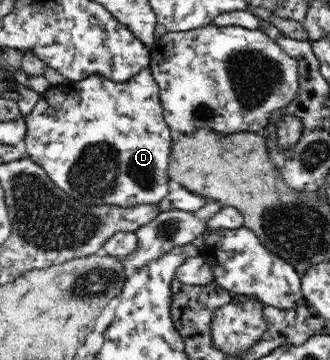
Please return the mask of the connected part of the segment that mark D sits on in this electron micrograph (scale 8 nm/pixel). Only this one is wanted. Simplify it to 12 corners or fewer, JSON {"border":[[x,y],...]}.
{"border":[[151,69],[48,88],[27,154],[89,206],[158,204],[170,128]]}

